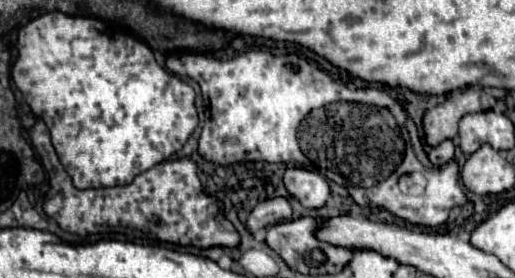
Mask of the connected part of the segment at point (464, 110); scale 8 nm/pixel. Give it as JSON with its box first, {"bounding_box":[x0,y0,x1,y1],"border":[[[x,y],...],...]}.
{"bounding_box":[423,86,495,146],"border":[[[471,86],[463,92],[453,92],[443,104],[431,108],[423,116],[425,140],[429,146],[437,146],[443,140],[457,136],[457,124],[465,114],[485,112],[495,106],[495,96],[489,88]]]}

